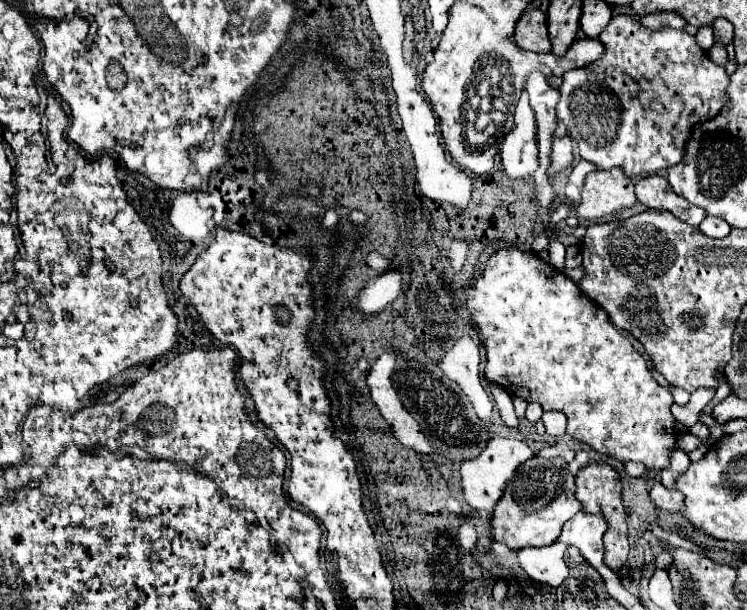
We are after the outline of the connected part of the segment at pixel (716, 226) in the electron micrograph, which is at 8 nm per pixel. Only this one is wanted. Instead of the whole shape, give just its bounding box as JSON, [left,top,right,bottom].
[699,215,731,239]

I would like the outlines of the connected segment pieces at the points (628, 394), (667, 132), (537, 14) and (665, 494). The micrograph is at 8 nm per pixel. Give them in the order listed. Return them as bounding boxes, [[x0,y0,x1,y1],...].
[[457,249,677,469],[557,15,729,177],[515,9,551,53],[649,483,683,513]]

